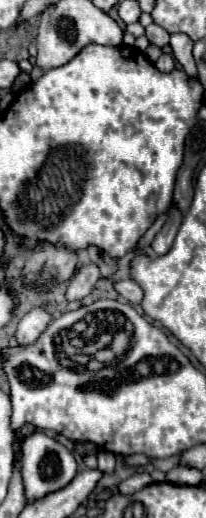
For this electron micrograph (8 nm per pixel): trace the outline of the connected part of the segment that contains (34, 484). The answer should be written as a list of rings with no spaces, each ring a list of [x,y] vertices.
[[[33,430],[33,432],[25,434],[19,442],[19,448],[21,448],[19,464],[21,464],[21,476],[23,476],[27,502],[41,500],[49,492],[57,492],[61,488],[65,488],[77,474],[77,462],[73,458],[73,454],[67,450],[67,446],[63,446],[57,438],[47,436],[43,430]]]

